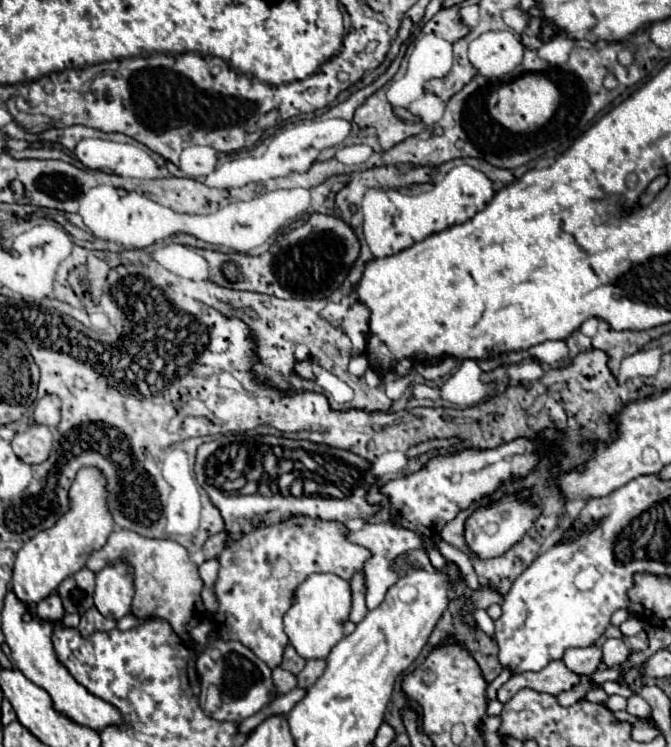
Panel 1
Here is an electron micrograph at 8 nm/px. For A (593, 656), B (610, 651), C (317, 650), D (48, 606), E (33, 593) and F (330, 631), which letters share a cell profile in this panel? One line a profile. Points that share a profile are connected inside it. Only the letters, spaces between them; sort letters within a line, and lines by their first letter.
A
B
C F
D
E

